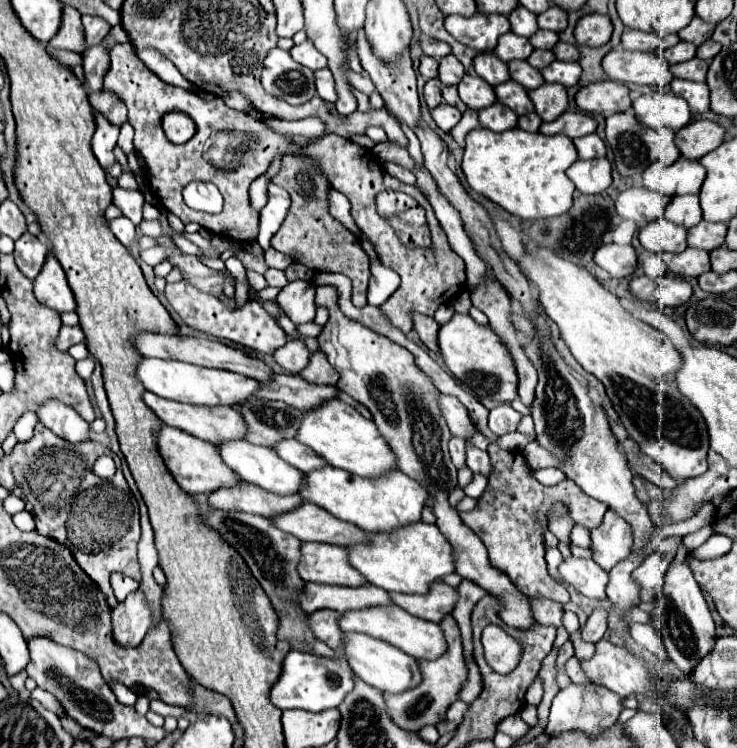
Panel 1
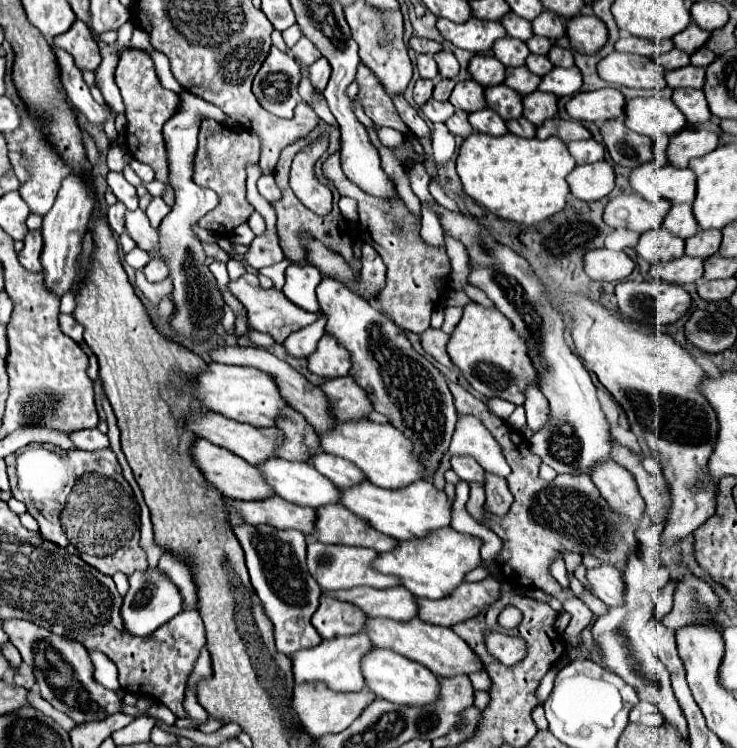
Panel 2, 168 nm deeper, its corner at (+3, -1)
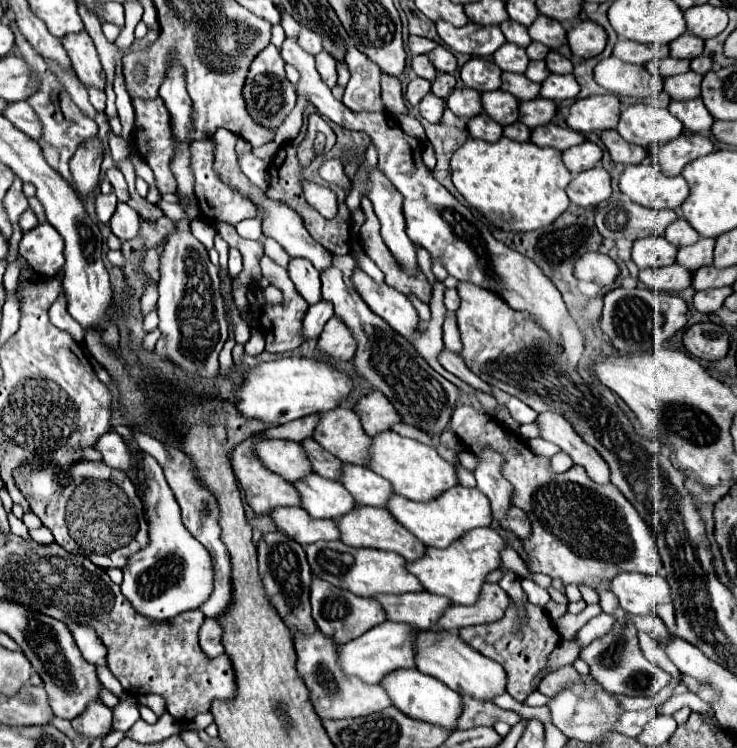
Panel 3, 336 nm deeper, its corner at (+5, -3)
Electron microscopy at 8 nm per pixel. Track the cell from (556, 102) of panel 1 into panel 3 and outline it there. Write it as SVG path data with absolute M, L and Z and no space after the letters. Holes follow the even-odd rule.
M536 97L534 101L520 103L520 121L530 129L550 123L554 115L556 115L556 103L550 99Z

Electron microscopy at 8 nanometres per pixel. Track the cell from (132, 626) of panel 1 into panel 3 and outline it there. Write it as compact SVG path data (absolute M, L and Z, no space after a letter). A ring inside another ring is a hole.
M116 431L102 435L102 439L96 443L96 449L102 453L106 465L120 469L138 489L142 489L142 499L150 525L148 545L132 555L130 563L122 569L124 581L120 587L124 597L138 613L154 621L168 621L178 613L198 609L214 589L212 557L182 525L180 507L174 499L170 485L166 483L162 467L152 455L140 449L130 449L130 445L124 443L124 439ZM138 467L142 467L144 483L140 483L138 479Z

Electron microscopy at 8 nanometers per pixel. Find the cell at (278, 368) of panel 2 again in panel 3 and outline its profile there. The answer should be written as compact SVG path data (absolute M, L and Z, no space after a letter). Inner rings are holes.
M336 407L334 411L326 411L320 415L322 419L312 439L344 463L368 465L372 437L364 433L360 417L352 409L344 407Z

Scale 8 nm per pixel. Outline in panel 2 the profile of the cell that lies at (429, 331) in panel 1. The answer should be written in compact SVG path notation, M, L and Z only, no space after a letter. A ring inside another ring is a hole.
M426 329L422 335L420 335L420 341L422 341L422 347L428 355L432 355L438 363L446 365L448 369L452 369L452 361L446 353L446 343L448 343L448 335L442 331L442 329Z

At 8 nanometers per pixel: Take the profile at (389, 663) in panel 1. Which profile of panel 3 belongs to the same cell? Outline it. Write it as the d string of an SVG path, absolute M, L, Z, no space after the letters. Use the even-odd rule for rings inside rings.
M418 669L416 671L394 671L394 673L386 675L386 679L382 681L382 687L386 687L390 699L404 715L408 715L416 721L426 721L426 723L438 725L446 731L456 729L458 719L462 715L462 697L458 693L454 693L450 687L446 687L442 681L428 677L428 675L420 673Z

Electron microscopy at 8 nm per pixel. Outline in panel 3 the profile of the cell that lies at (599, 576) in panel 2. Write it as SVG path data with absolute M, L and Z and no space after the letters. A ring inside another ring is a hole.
M622 573L612 579L612 593L618 597L620 607L626 613L648 615L654 613L658 605L672 603L670 585L660 575L642 573Z

